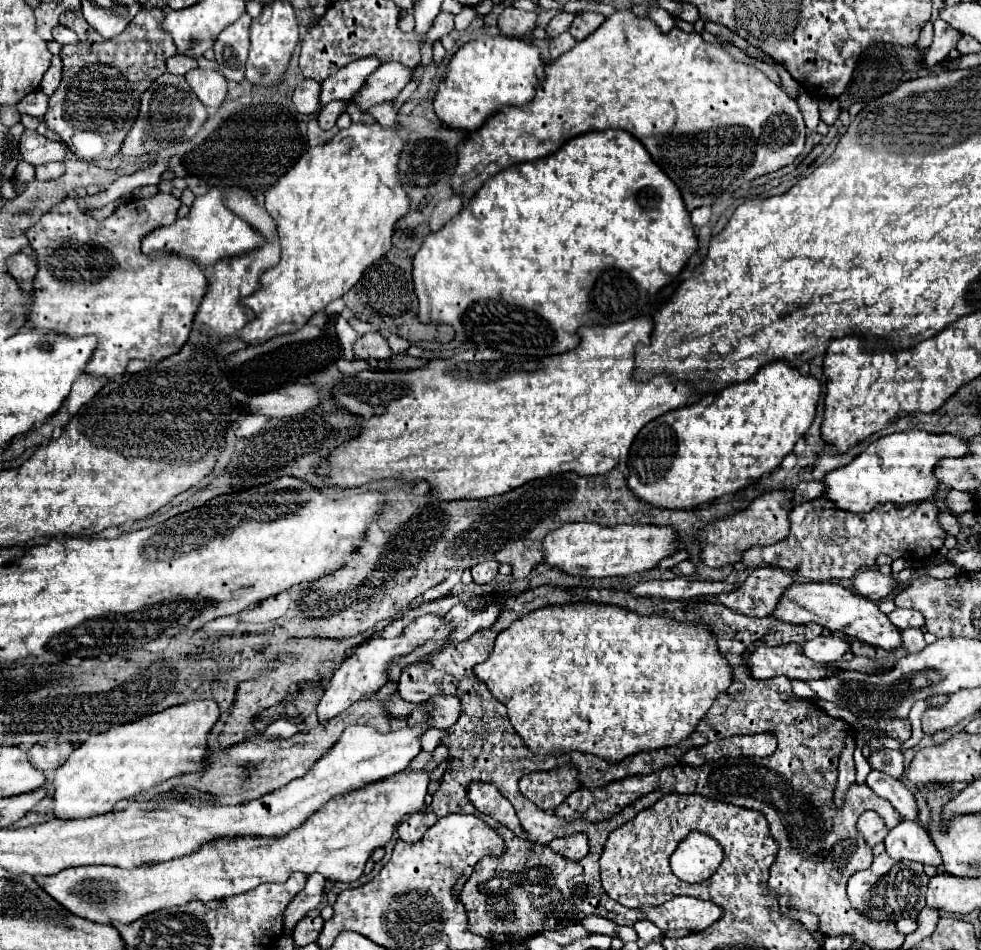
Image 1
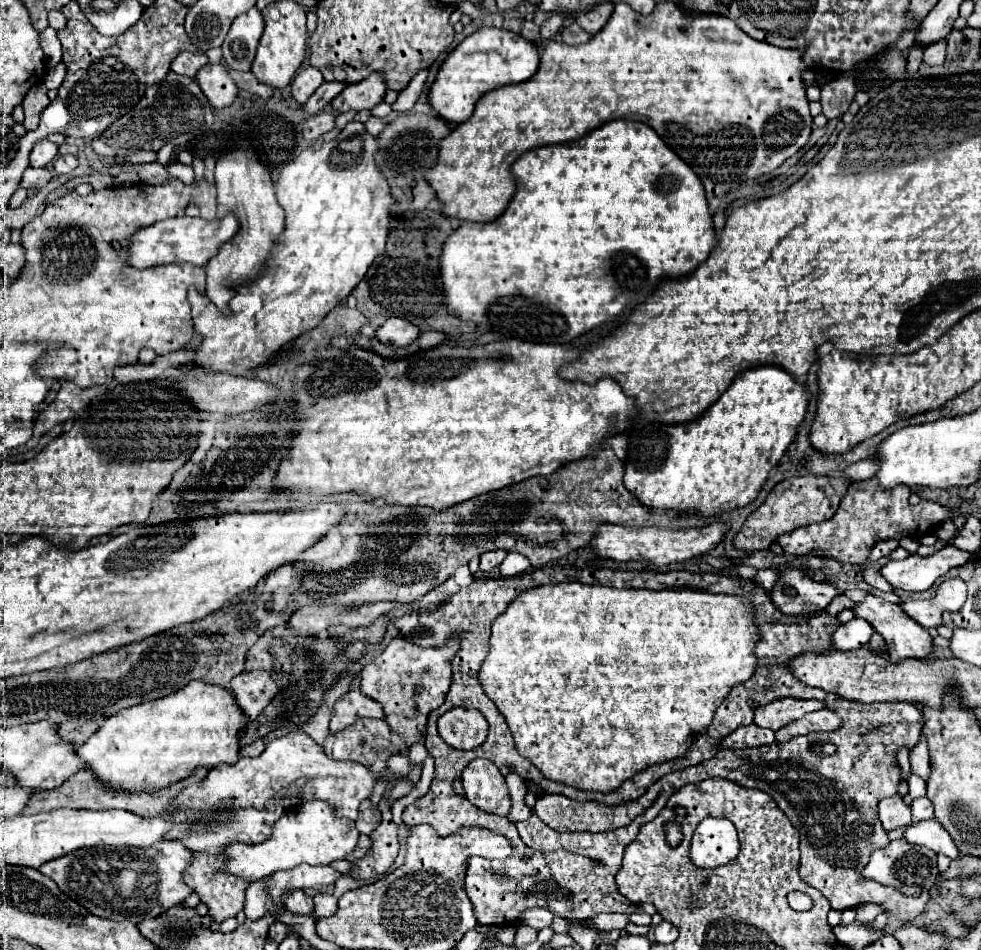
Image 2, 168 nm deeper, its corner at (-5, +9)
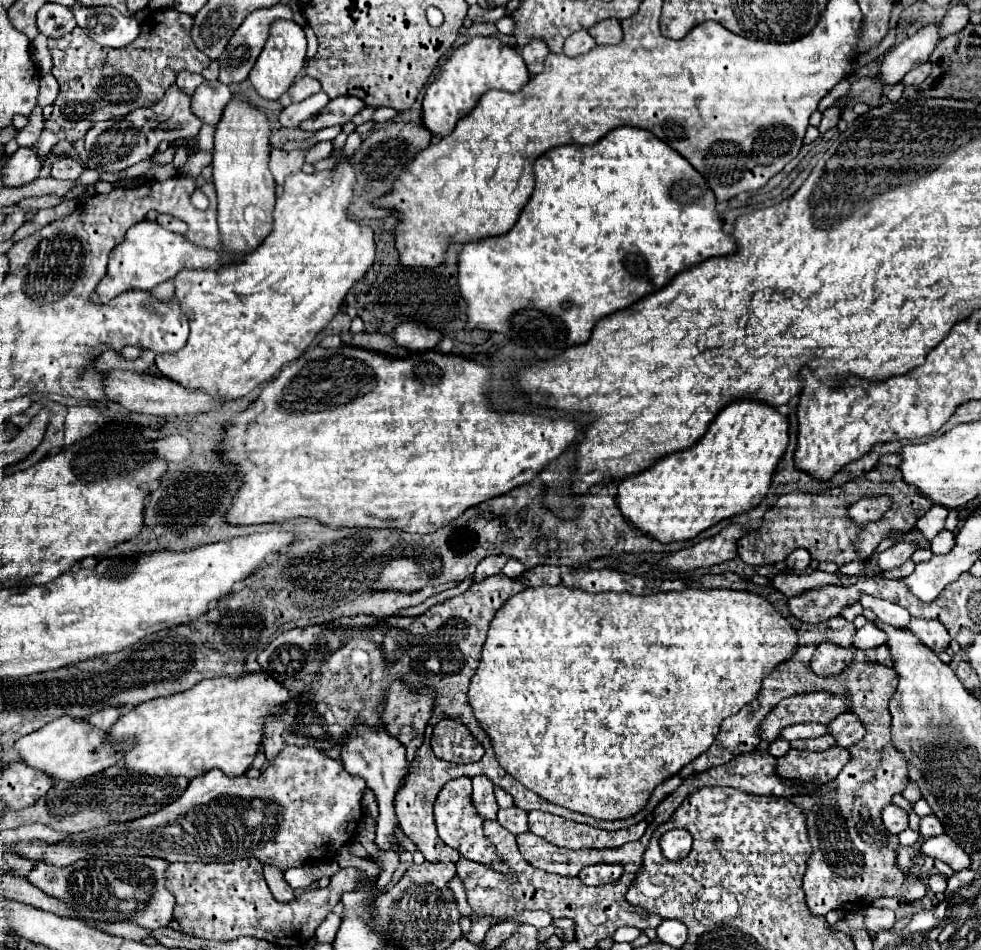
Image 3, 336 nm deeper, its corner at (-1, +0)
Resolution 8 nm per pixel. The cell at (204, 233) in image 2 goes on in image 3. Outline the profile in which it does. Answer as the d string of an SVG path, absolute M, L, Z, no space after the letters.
M141 220L133 228L129 228L125 242L117 246L107 264L107 274L95 288L91 302L101 304L109 302L111 298L129 292L129 290L151 290L153 286L175 278L181 270L215 270L221 266L221 256L207 248L199 248L185 240L181 234L169 232L157 222Z

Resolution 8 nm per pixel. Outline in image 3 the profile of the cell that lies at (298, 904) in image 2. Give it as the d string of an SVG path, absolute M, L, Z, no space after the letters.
M263 866L263 876L265 876L265 882L267 882L271 894L279 902L291 902L291 898L295 898L293 888L285 882L283 872L277 866Z

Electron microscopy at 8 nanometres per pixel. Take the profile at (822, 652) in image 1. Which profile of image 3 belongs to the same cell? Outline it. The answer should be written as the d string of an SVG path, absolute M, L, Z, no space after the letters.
M867 622L855 634L855 648L859 648L859 650L871 650L871 648L877 648L883 644L887 644L887 634L873 622Z

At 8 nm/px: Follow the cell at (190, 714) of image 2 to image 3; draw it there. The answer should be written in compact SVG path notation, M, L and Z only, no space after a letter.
M265 672L203 680L191 690L131 708L111 728L111 736L129 744L123 764L149 776L187 776L193 780L213 768L221 768L227 776L241 776L263 746L265 718L281 714L289 700L289 690Z

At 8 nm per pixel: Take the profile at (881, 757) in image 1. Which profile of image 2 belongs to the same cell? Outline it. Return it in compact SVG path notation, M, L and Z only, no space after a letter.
M911 773L907 783L909 783L909 795L911 795L911 799L925 795L925 781L921 777L917 777L915 773Z

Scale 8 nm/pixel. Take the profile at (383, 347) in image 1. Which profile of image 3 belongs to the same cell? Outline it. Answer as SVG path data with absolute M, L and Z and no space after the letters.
M401 324L399 328L395 328L395 342L403 348L409 350L433 350L439 340L441 340L441 332L427 328L427 326L419 326L419 324Z

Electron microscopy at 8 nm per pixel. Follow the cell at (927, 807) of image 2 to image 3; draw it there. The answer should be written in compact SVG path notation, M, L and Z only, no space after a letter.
M931 814L931 816L921 818L919 832L921 832L925 838L929 838L929 836L939 836L939 834L943 834L943 832L945 832L945 828L943 828L943 824L939 822L939 818Z

